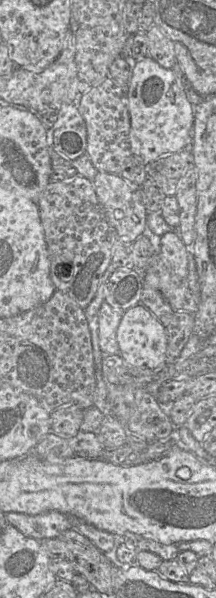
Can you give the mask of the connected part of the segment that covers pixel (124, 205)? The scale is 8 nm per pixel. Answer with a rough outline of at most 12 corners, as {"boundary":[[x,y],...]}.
{"boundary":[[98,172],[98,201],[116,237],[147,225],[141,187]]}

